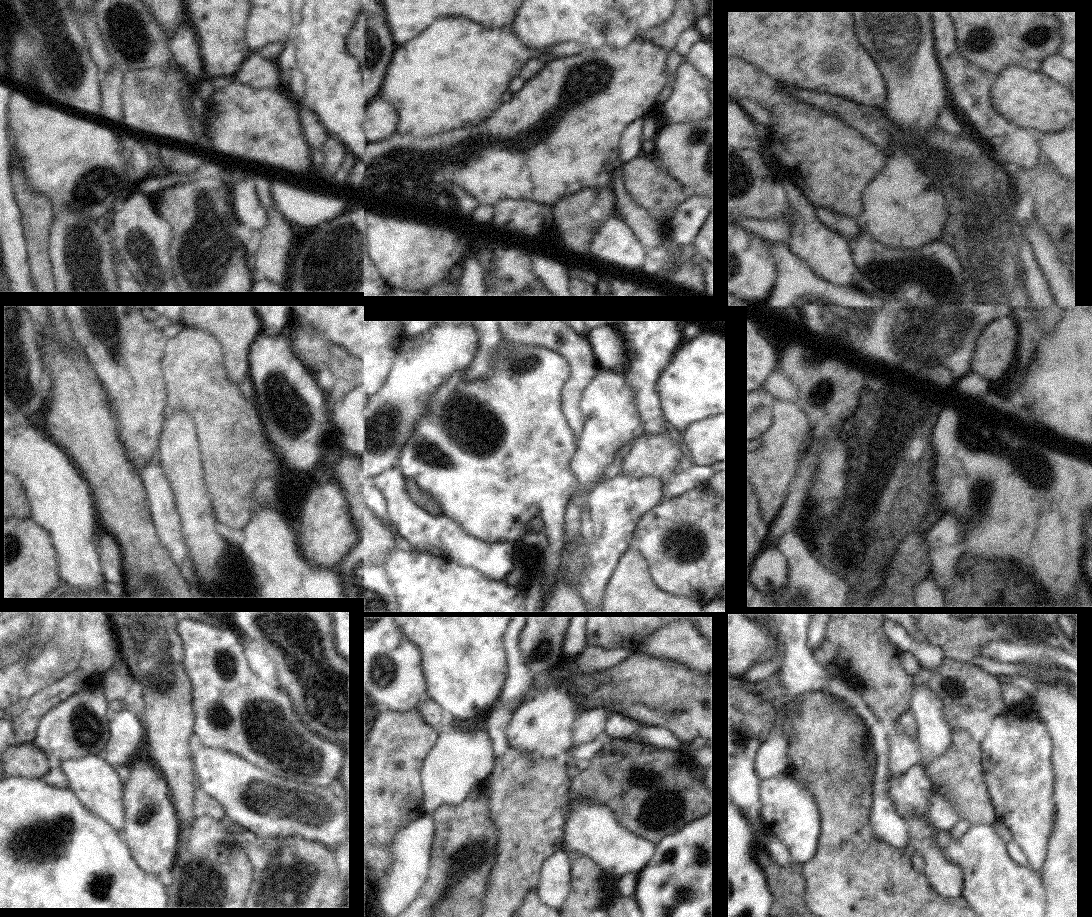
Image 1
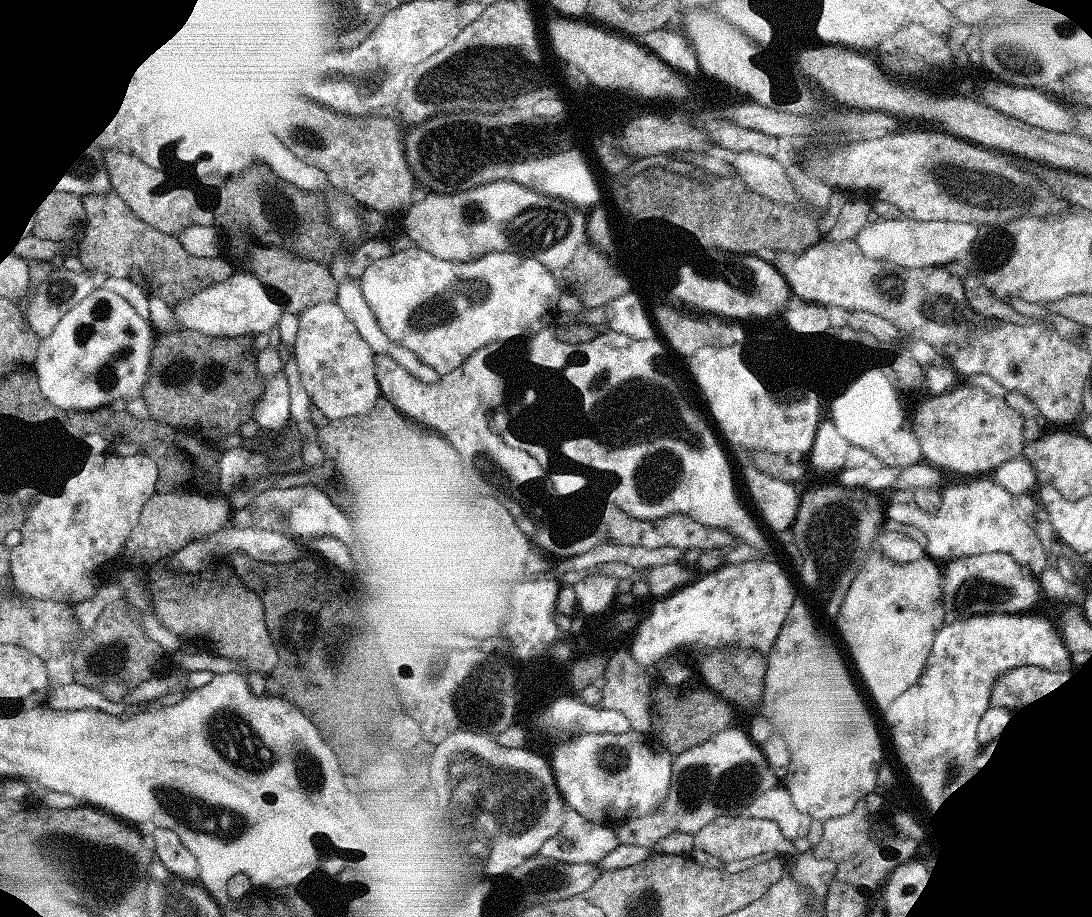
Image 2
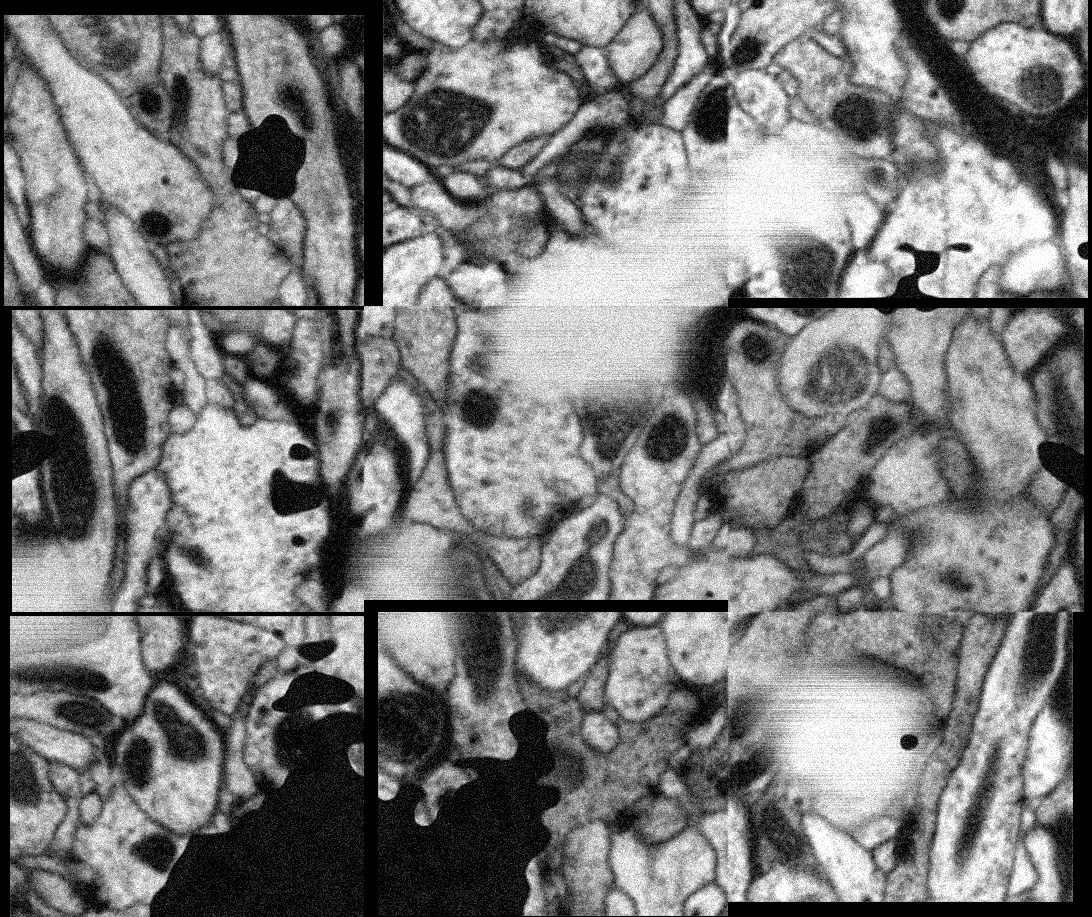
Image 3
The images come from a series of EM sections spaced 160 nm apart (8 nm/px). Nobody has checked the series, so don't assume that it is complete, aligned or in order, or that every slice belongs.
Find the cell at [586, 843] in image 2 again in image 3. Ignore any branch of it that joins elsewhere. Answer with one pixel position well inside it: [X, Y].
[866, 218]

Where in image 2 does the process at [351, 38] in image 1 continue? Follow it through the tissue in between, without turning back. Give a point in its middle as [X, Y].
[972, 585]

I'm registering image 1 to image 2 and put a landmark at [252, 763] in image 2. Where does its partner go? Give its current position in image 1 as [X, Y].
[992, 502]

